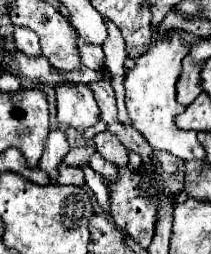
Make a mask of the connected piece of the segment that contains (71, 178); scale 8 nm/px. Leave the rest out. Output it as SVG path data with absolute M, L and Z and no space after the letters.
M60 163L58 183L62 183L62 185L80 185L80 187L86 185L82 169L78 169L78 167L68 167L66 163Z

